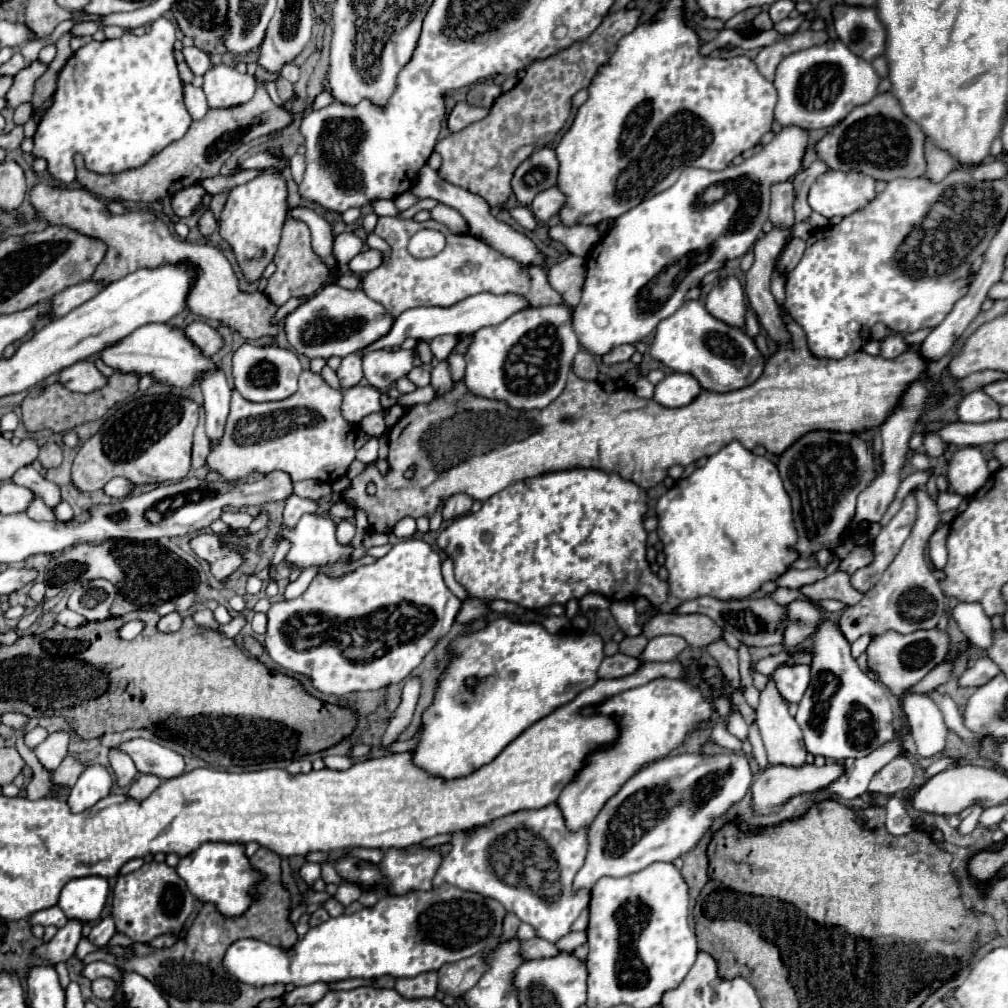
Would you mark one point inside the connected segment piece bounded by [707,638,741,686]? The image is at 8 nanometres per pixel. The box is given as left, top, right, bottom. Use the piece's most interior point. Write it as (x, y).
(727, 657)

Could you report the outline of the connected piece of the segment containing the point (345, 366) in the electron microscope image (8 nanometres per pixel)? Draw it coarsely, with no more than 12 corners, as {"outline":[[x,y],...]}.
{"outline":[[349,354],[337,368],[341,388],[363,380],[361,356]]}

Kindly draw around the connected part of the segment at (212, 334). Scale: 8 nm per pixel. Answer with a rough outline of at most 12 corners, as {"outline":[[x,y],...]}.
{"outline":[[193,322],[185,332],[213,356],[223,348],[221,334],[205,322]]}

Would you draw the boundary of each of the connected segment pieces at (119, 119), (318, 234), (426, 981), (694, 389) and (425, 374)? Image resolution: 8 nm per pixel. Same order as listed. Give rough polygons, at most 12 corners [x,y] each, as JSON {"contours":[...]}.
{"contours":[[[175,22],[67,60],[33,148],[55,180],[187,132]],[[293,208],[289,216],[311,228],[313,252],[333,266],[331,224],[309,208]],[[437,972],[397,980],[395,990],[409,1000],[433,998]],[[673,372],[655,384],[653,400],[667,408],[693,402],[701,386]],[[419,366],[409,372],[417,388],[429,384],[429,368]]]}

